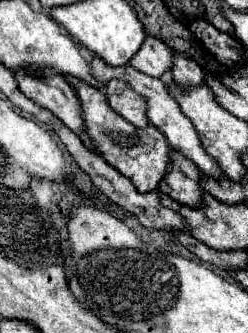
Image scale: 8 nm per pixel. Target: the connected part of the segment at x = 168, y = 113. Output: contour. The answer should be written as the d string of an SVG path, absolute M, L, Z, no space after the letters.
M92 54L90 72L92 72L92 76L96 76L96 80L98 80L100 84L110 82L112 78L126 82L136 94L140 94L140 96L146 100L146 106L148 106L146 116L148 116L148 120L150 120L160 132L164 132L164 136L166 136L170 148L174 148L174 150L178 150L180 154L184 154L186 158L190 158L204 174L208 174L208 176L212 176L212 178L224 176L222 170L220 170L220 166L216 164L216 160L212 160L212 156L204 154L204 148L202 148L202 144L200 144L200 140L198 140L198 134L196 134L196 128L192 128L192 122L180 112L180 106L176 104L176 100L172 98L172 94L166 90L166 86L160 82L160 78L146 76L146 74L138 72L138 70L132 68L132 66L118 66L118 68L114 68L114 66L106 64L106 62L104 62L100 56L96 56L96 54Z

